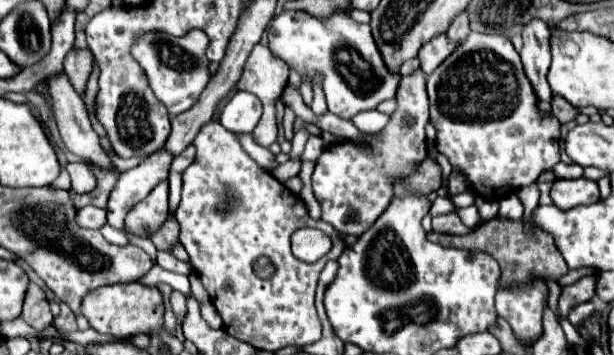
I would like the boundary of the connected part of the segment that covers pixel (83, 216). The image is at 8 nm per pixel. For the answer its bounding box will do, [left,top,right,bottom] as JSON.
[76,205,106,229]

